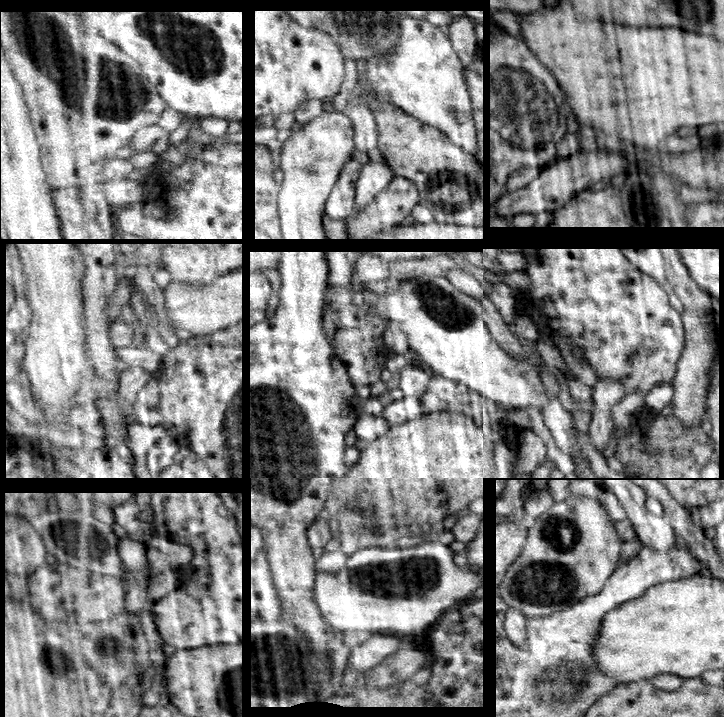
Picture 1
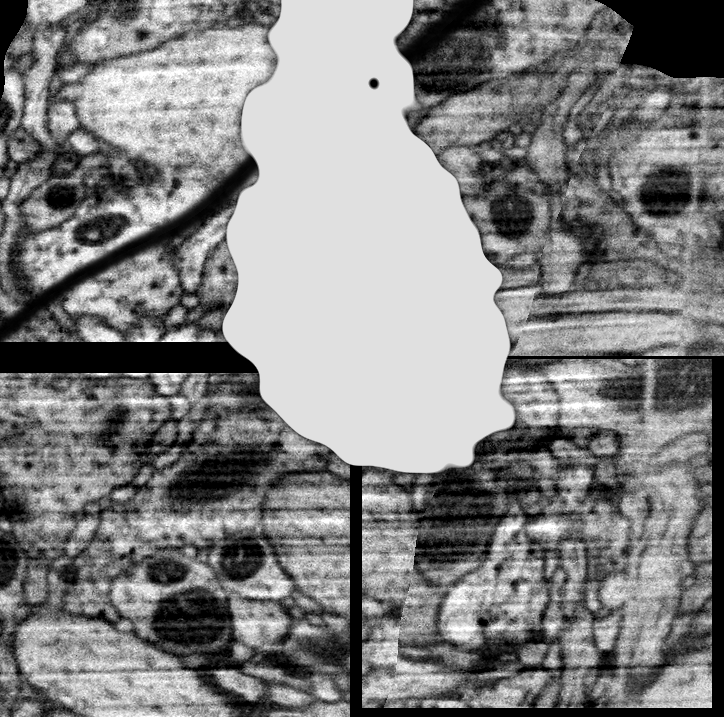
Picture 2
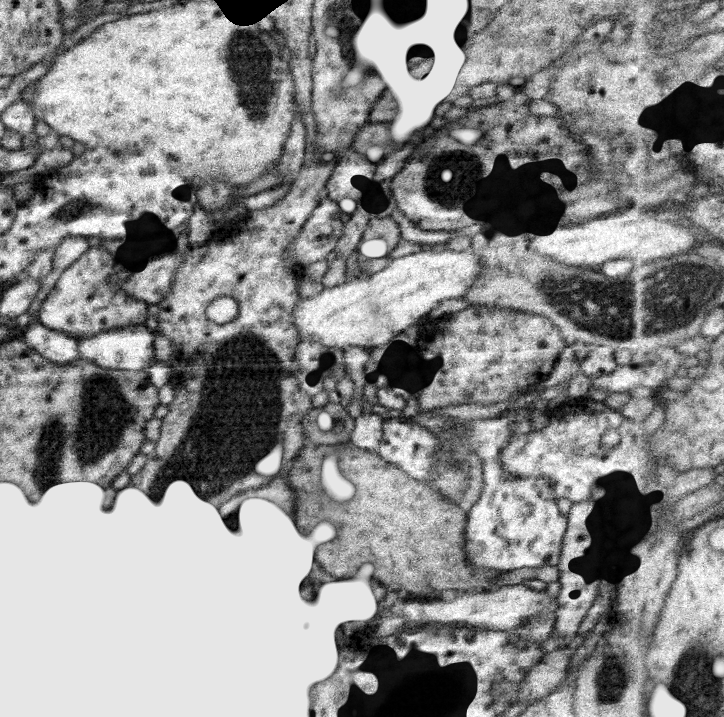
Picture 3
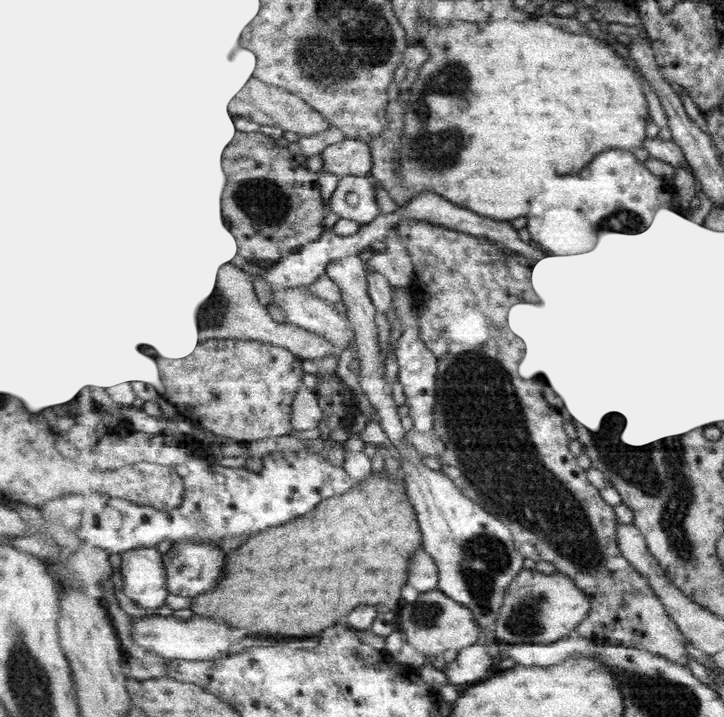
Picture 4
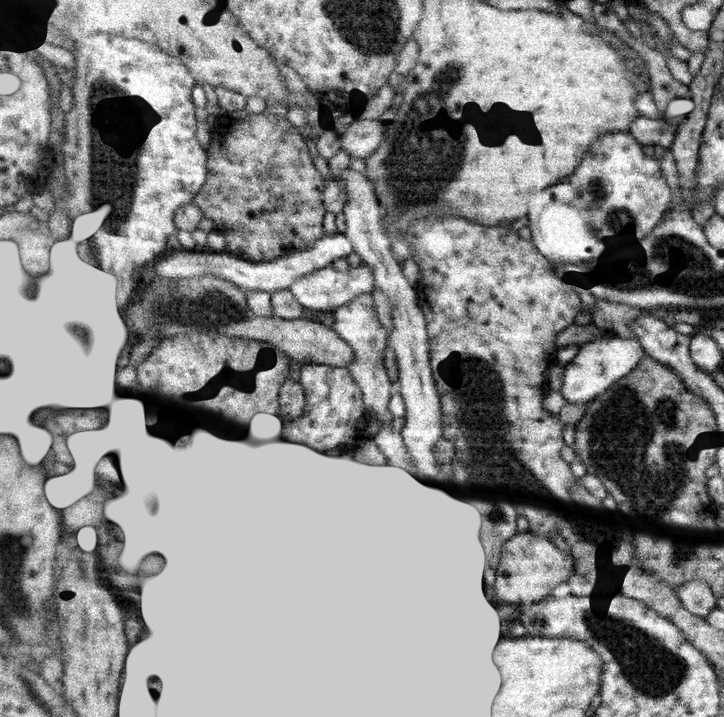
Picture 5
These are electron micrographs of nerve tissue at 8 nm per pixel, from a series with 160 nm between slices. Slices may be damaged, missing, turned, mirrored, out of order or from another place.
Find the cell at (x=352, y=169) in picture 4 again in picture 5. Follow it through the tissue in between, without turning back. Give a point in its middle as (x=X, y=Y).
(x=363, y=138)

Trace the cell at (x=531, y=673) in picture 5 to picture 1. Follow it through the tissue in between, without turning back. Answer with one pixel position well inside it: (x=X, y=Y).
(x=699, y=625)

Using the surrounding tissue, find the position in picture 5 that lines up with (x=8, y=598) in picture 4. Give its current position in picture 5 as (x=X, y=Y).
(x=8, y=524)

